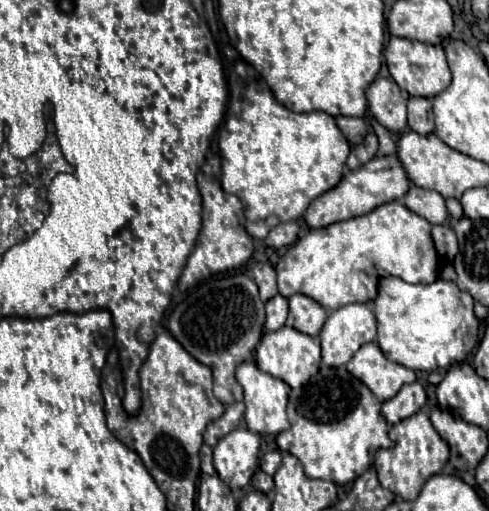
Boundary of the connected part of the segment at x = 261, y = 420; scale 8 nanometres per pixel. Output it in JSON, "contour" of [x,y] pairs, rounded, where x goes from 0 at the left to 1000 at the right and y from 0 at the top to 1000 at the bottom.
{"contour":[[[497,706],[485,714],[485,746],[497,757],[501,769],[501,828],[513,843],[526,843],[534,851],[558,847],[566,851],[571,843],[583,843],[591,836],[587,824],[587,773],[591,773],[591,753],[579,750],[575,742],[562,742],[558,734],[534,726],[521,706]]]}

